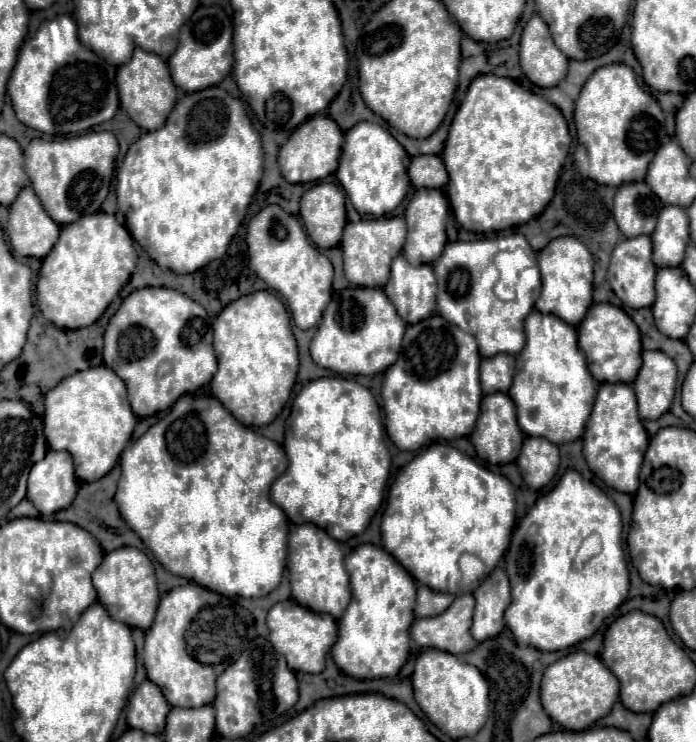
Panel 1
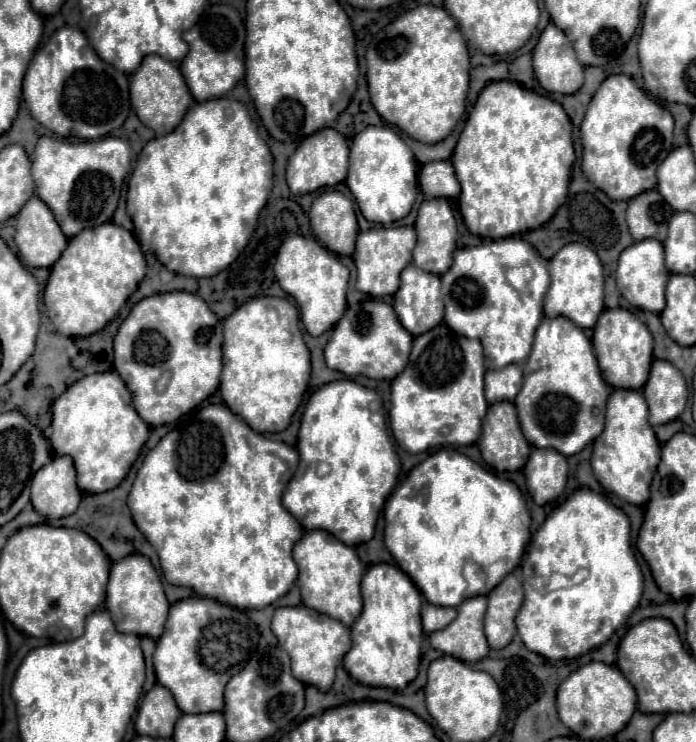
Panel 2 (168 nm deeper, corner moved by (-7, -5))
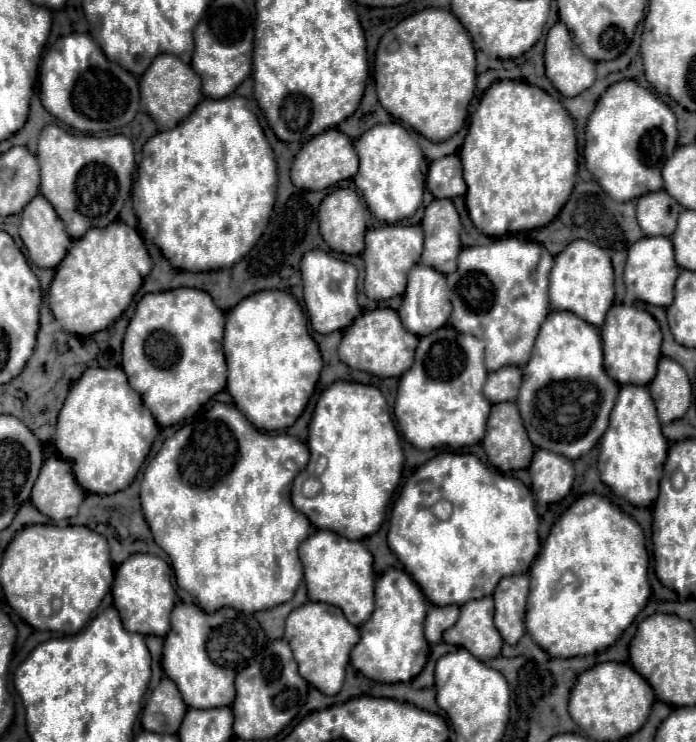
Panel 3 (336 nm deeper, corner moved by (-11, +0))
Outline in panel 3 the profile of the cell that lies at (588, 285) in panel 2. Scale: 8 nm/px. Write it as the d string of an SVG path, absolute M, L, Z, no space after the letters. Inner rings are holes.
M587 240L571 242L555 256L549 274L549 302L551 310L569 310L593 326L603 326L605 314L613 304L613 268L609 254Z

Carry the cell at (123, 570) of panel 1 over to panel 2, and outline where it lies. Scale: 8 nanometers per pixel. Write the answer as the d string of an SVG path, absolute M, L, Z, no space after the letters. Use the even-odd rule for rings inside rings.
M129 555L111 567L107 583L107 609L113 617L115 627L123 633L133 633L139 637L159 639L169 611L169 601L163 593L161 579L145 555Z

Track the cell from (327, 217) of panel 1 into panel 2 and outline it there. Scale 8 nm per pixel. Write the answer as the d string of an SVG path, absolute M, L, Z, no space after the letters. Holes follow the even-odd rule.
M325 191L311 205L311 227L317 239L337 255L353 255L359 233L355 207L339 191Z

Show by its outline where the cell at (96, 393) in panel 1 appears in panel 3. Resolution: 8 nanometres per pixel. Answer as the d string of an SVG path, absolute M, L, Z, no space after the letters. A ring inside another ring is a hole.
M87 368L71 386L57 420L54 445L73 462L75 478L83 490L113 494L127 488L145 462L159 424L143 406L121 368Z

